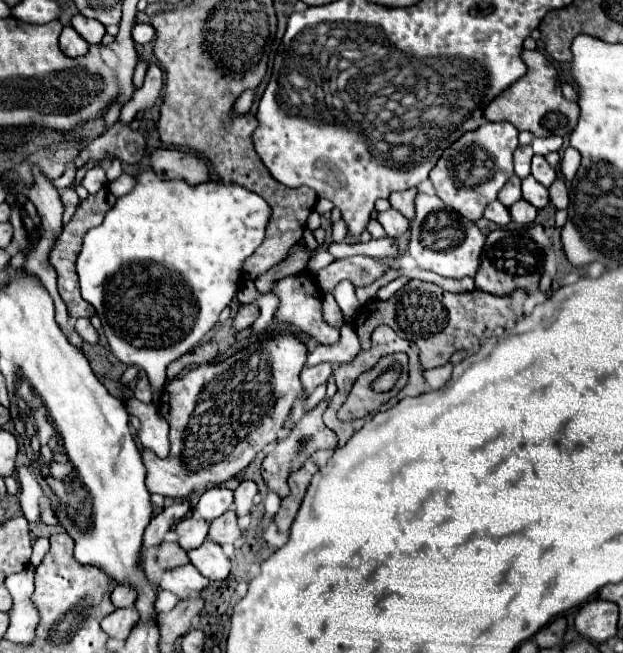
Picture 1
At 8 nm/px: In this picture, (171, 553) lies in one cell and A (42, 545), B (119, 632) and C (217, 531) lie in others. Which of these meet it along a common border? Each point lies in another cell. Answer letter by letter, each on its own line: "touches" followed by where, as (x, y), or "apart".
A: apart
B: apart
C: apart

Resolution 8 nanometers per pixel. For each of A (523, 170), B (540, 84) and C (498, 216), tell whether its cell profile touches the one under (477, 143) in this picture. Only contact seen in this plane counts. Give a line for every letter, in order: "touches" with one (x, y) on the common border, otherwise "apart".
A: touches (512, 160)
B: touches (504, 120)
C: touches (487, 206)

